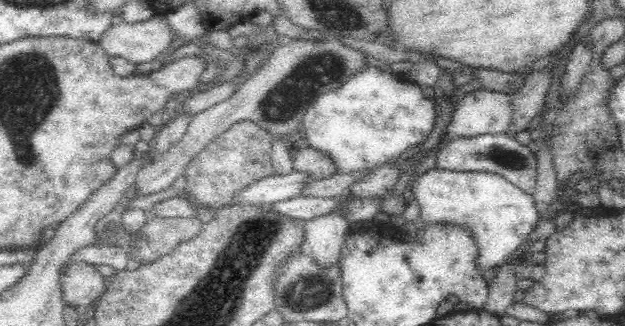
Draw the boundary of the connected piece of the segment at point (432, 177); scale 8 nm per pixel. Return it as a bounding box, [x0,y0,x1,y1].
[412,170,543,268]

